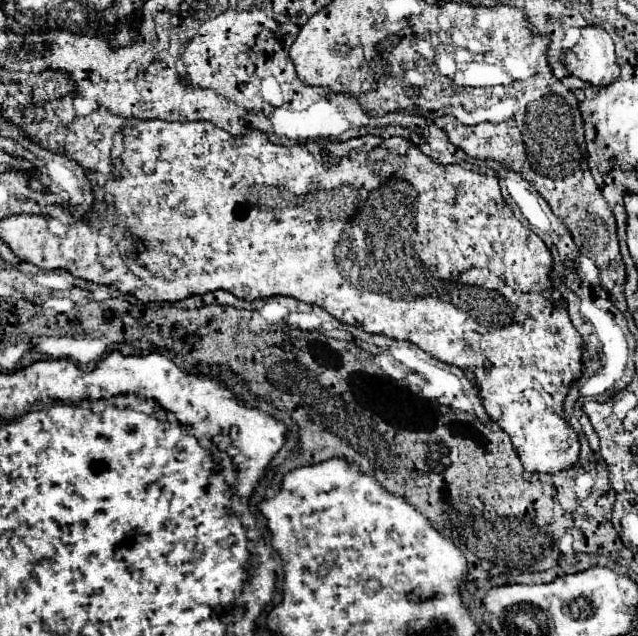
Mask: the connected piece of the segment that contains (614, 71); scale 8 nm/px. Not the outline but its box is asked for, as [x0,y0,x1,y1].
[564,27,620,85]

